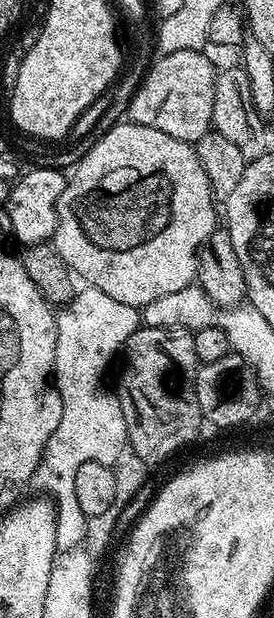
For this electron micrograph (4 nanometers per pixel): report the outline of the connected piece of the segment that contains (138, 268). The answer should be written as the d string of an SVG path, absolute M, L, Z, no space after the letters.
M122 120L98 140L98 143L91 148L91 152L87 152L68 175L63 196L59 196L57 201L57 227L53 233L51 245L70 271L80 281L82 278L82 283L93 286L99 292L107 292L107 296L119 300L119 304L131 304L143 308L151 304L151 300L159 300L159 296L167 296L171 292L179 292L183 288L194 285L197 277L197 259L201 248L208 243L210 236L219 226L219 214L218 211L217 214L213 211L213 202L215 203L215 195L207 180L207 172L203 172L203 164L199 160L196 149L190 143L159 132L156 128Z

